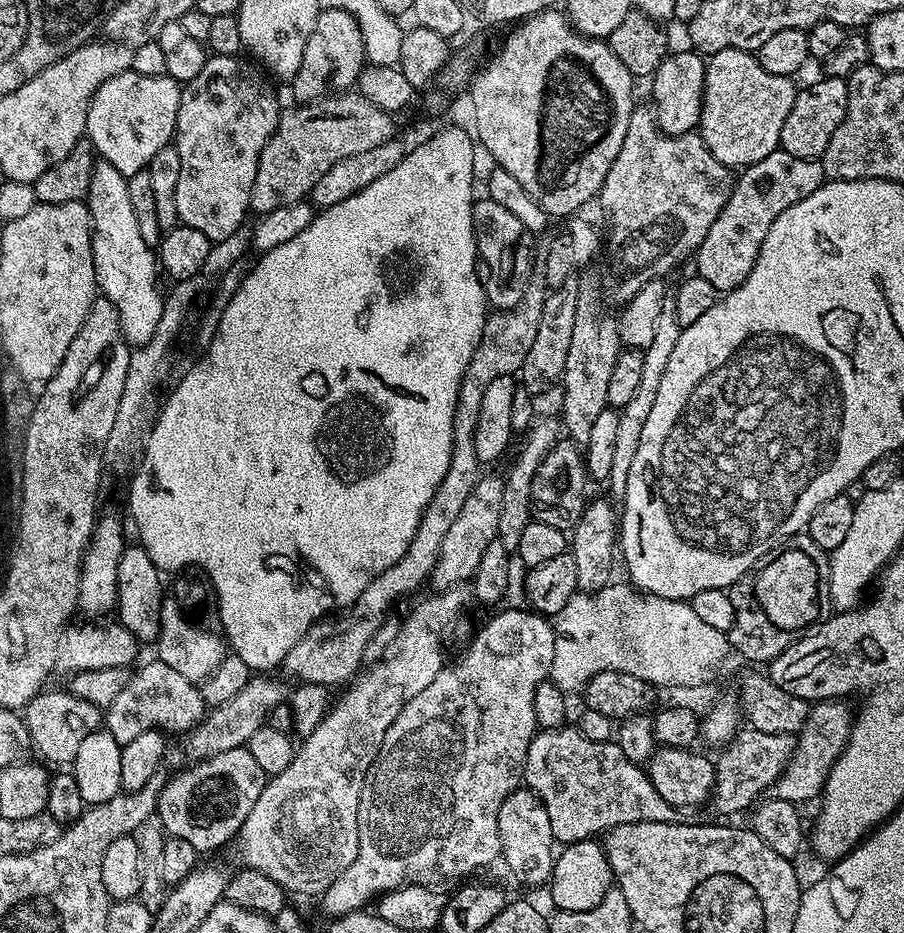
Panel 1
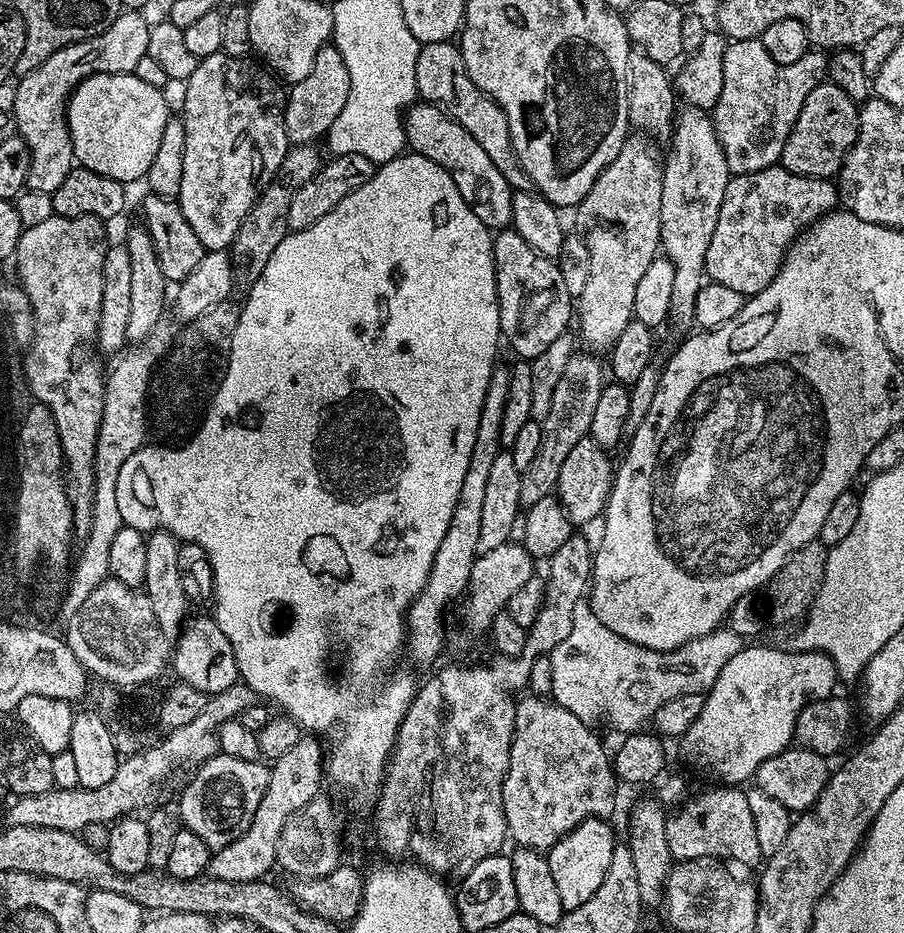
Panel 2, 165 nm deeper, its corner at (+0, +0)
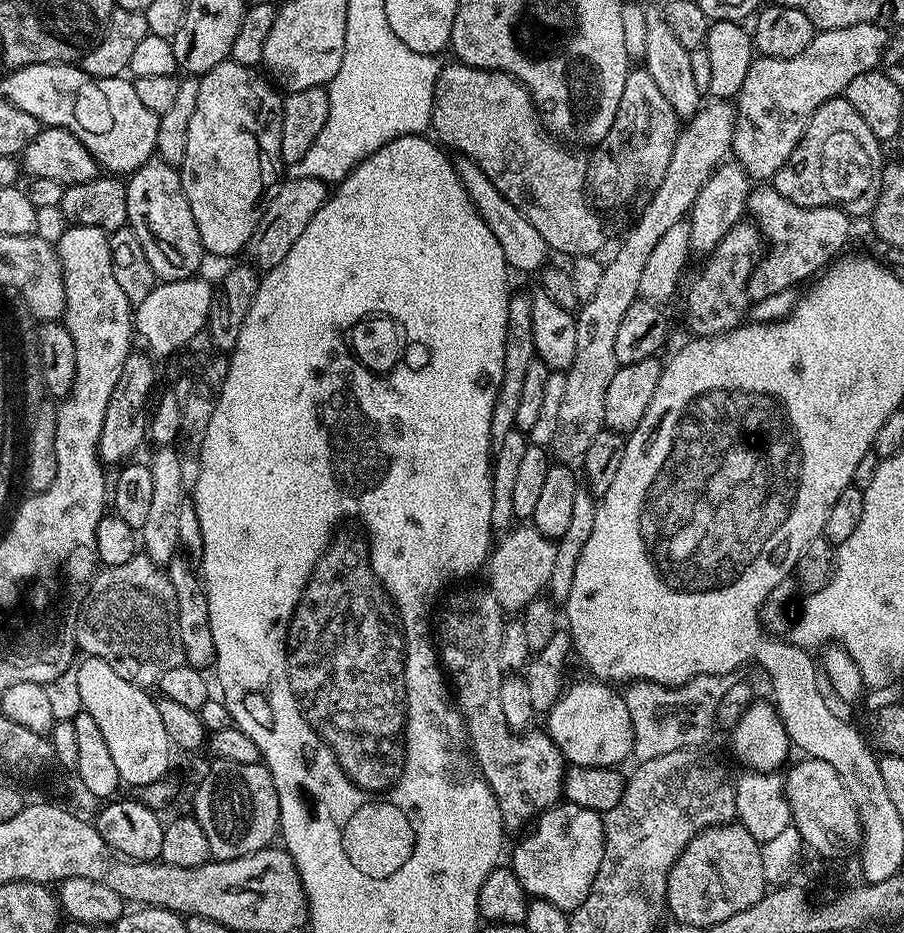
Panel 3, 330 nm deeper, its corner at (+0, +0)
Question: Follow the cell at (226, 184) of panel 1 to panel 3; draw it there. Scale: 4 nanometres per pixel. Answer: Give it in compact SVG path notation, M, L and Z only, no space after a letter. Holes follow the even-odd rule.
M229 58L199 77L198 103L186 134L186 158L182 158L178 171L186 202L190 202L190 214L194 214L194 222L198 222L198 234L209 257L232 256L247 249L268 197L282 180L280 151L284 102L269 77L258 73L256 68L247 68Z

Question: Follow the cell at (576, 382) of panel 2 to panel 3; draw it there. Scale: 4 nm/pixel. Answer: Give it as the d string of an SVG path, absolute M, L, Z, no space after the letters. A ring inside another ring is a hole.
M713 99L711 103L705 103L681 129L662 182L651 191L651 198L641 210L636 225L629 230L624 245L613 254L612 261L604 264L594 298L583 301L575 313L578 350L574 350L574 362L566 373L566 395L562 398L558 427L554 429L550 445L551 455L561 464L572 466L575 460L576 463L583 461L590 442L605 431L606 389L618 367L614 358L614 341L627 308L640 295L642 269L650 258L650 250L654 250L655 243L666 234L666 230L670 230L670 226L689 215L694 198L698 198L698 190L702 190L712 171L731 153L732 130L736 126L735 107L727 100Z

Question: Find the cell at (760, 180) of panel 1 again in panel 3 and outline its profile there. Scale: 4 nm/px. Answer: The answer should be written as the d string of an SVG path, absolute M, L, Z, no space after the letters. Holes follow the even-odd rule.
M775 186L753 187L748 194L746 212L760 229L761 237L767 243L768 240L772 243L772 249L769 252L767 249L756 261L756 268L748 279L748 298L752 302L787 288L795 289L803 280L811 281L821 269L831 265L845 251L844 243L848 240L848 231L853 224L848 213L838 206L798 206L790 202L790 198L782 198Z

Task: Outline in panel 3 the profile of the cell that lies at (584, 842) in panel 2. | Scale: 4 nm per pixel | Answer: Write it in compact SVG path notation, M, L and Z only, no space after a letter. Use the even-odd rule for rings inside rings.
M561 802L554 805L553 808L547 808L540 816L536 817L534 827L524 835L519 837L521 840L517 842L516 849L512 852L512 861L510 861L512 873L516 875L518 882L522 882L529 897L550 902L563 912L571 914L578 906L582 906L582 902L586 902L586 894L590 894L590 886L594 886L594 874L598 874L598 866L602 866L603 815L592 809L584 809L582 806L569 802Z

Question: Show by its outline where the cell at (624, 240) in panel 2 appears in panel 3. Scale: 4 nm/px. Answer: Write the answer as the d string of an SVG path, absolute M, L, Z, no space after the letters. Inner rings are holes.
M637 66L637 68L633 67L626 78L626 84L622 86L622 102L618 102L618 114L614 118L614 126L610 126L610 130L606 134L606 138L591 149L592 160L590 156L590 159L587 161L588 183L586 187L591 203L600 210L605 210L604 208L620 208L623 204L630 203L631 200L643 190L643 188L646 188L646 190L652 190L655 188L656 185L662 182L663 176L666 174L667 167L670 165L671 154L674 152L675 142L679 137L681 129L681 117L676 115L674 106L670 106L670 102L666 102L666 94L662 94L662 90L658 90L658 85L654 82L654 78L650 78L647 68L643 66Z

